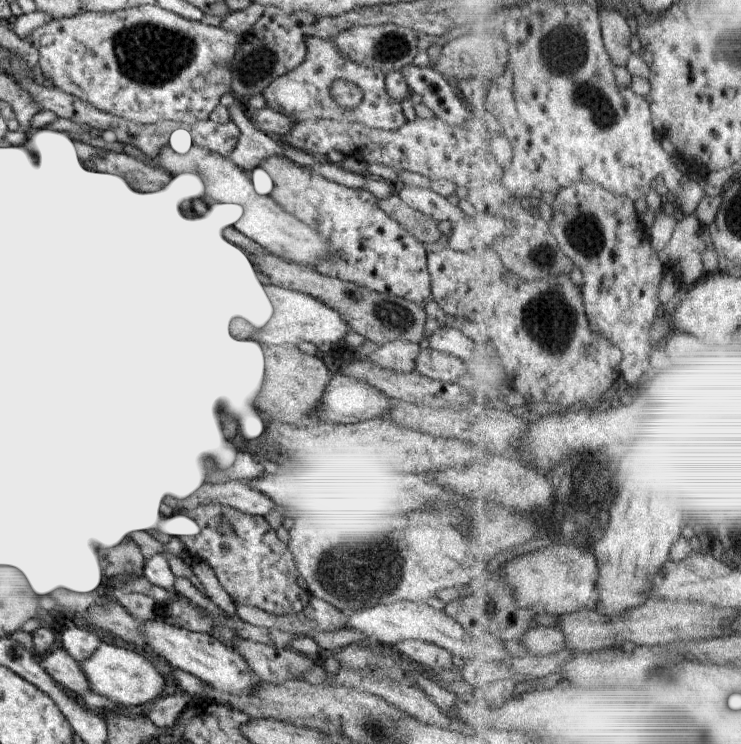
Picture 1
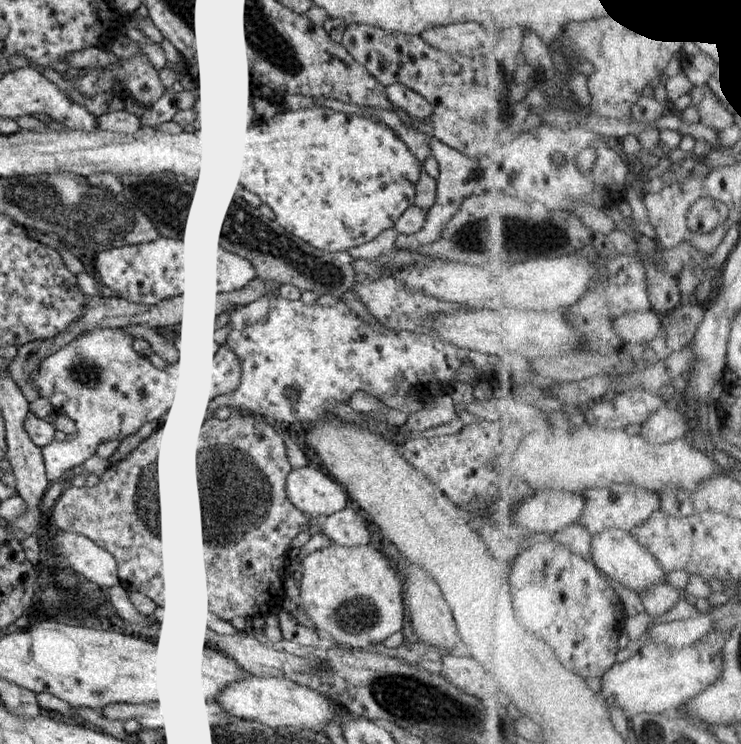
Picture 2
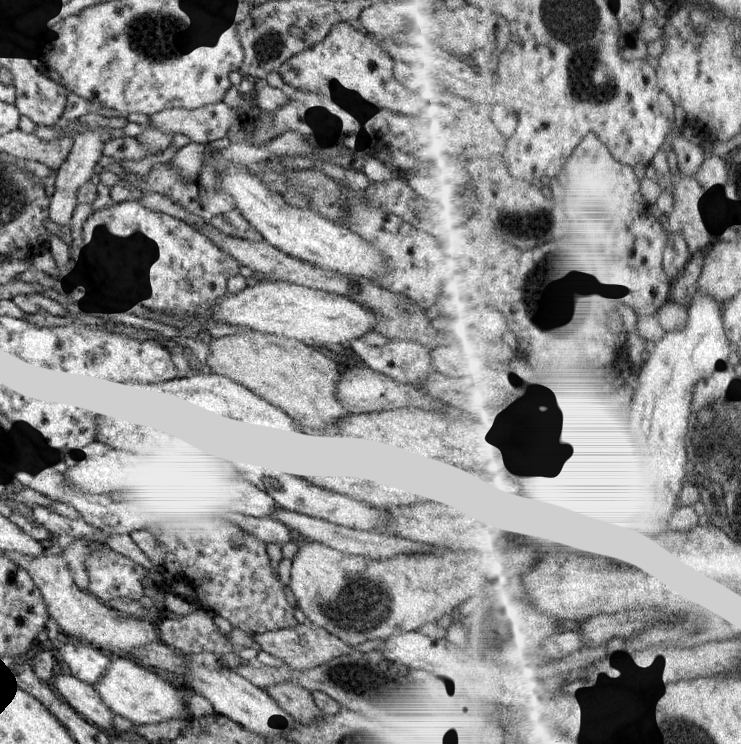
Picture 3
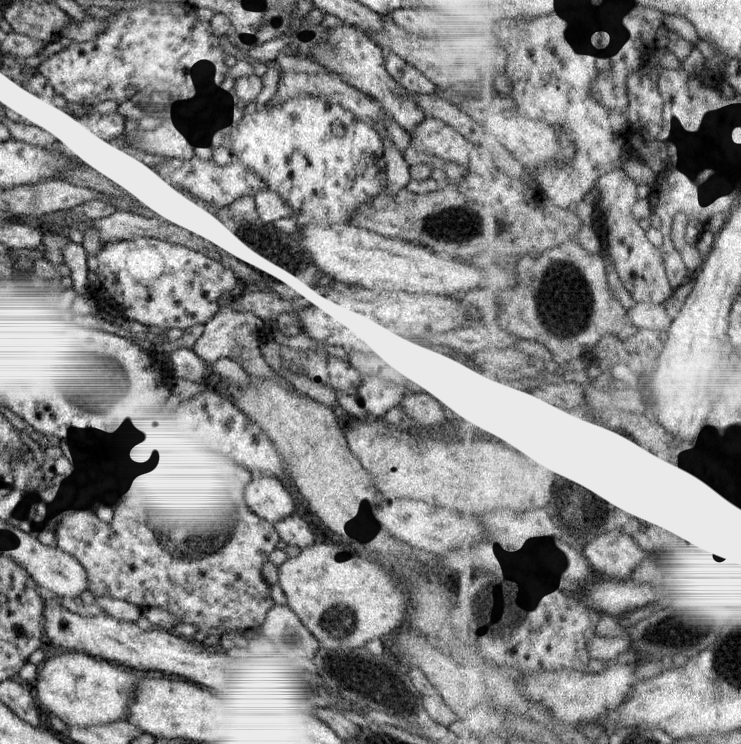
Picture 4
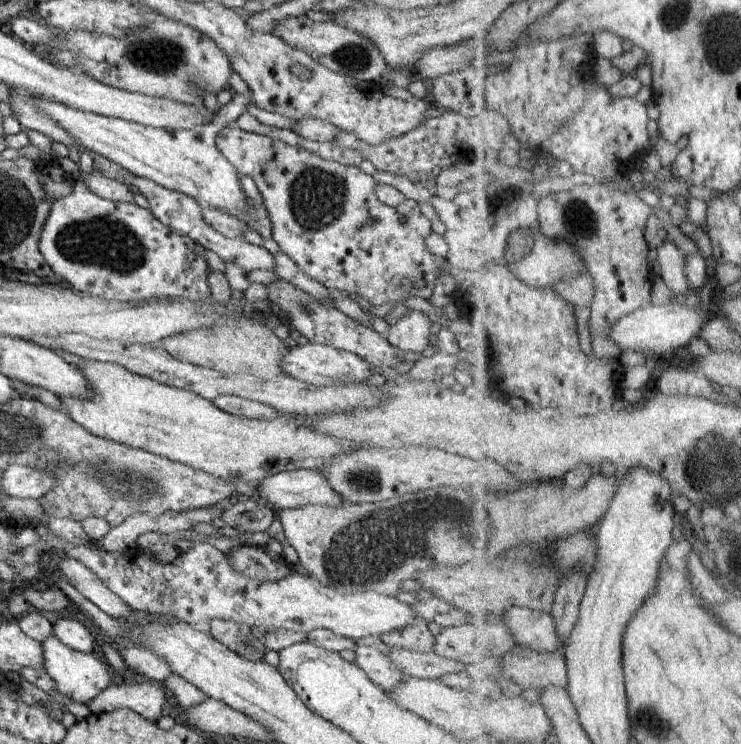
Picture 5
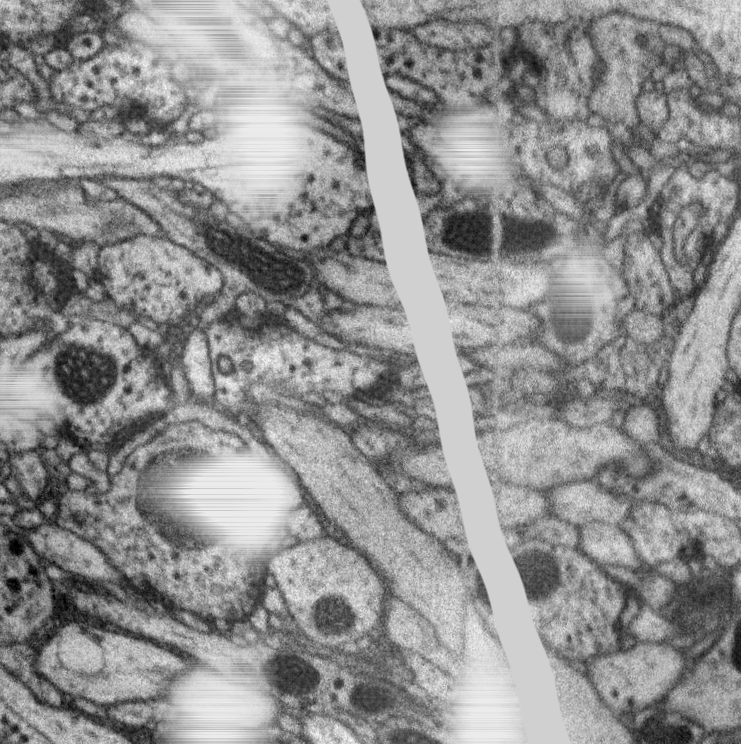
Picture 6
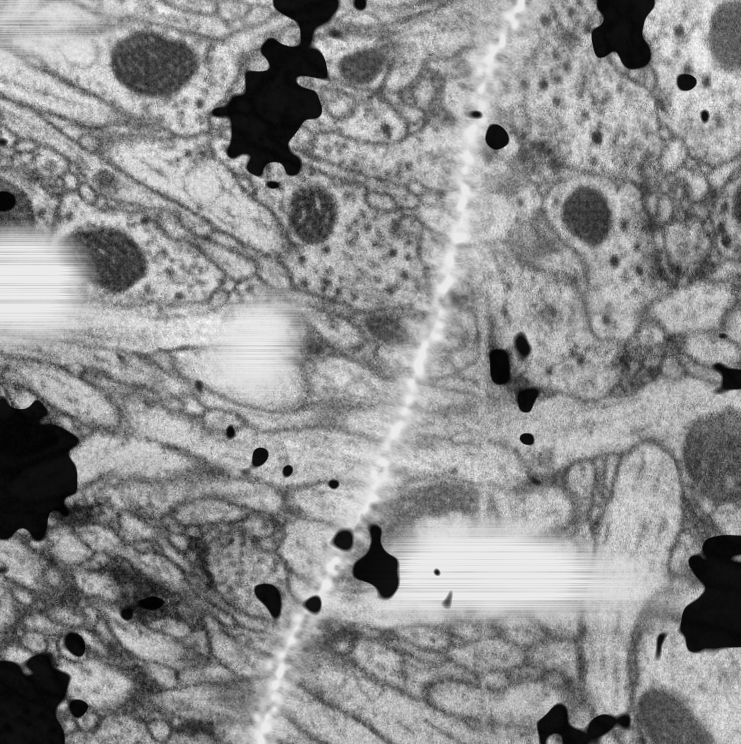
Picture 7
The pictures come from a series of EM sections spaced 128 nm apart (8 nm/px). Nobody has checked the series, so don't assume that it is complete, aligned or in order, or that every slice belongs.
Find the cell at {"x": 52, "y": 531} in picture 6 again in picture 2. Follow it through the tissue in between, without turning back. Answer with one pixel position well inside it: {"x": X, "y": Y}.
{"x": 83, "y": 555}

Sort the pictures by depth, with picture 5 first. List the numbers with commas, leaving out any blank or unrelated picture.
5, 7, 1, 3, 4, 6, 2

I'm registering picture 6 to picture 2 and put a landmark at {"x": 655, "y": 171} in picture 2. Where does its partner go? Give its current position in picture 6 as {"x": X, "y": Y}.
{"x": 649, "y": 166}

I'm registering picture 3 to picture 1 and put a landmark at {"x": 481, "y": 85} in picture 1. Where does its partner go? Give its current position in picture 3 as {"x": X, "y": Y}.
{"x": 487, "y": 52}

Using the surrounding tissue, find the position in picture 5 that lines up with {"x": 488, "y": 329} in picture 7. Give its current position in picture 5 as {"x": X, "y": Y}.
{"x": 485, "y": 340}

